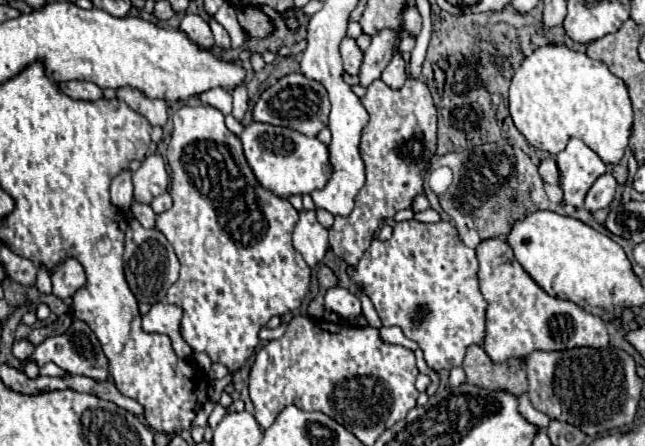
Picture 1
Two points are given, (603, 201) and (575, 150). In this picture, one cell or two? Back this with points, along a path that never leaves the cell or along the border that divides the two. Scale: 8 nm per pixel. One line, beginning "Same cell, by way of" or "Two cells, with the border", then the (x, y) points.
Two cells, with the border (583, 207), (586, 195), (594, 181), (609, 170)

